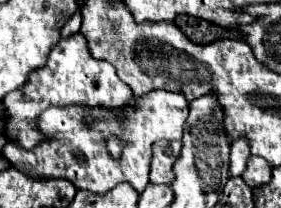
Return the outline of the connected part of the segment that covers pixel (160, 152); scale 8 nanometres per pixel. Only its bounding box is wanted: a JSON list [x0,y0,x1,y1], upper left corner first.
[150,141,180,183]

